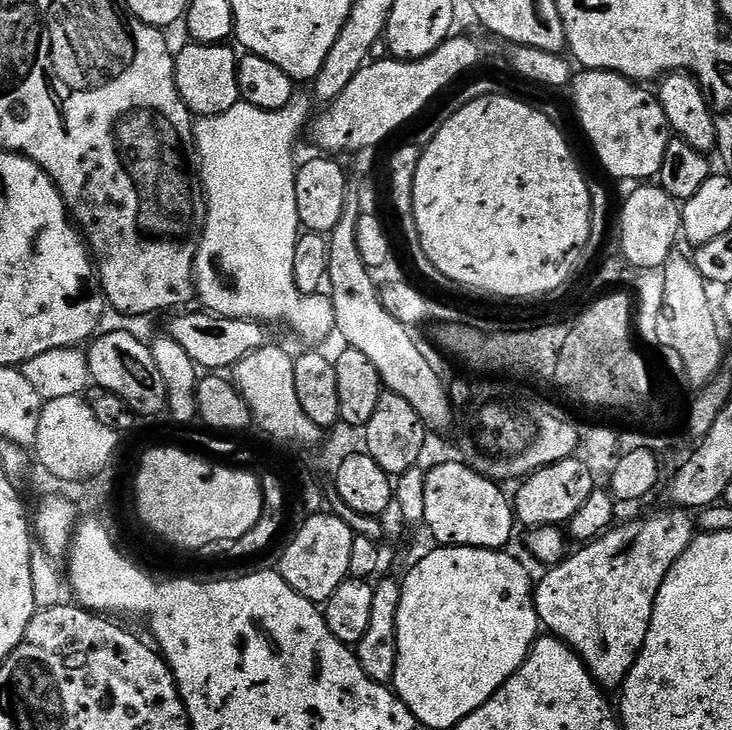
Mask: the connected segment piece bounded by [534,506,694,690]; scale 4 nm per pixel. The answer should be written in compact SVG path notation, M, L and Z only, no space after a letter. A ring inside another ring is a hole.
M668 506L665 512L660 512L649 520L617 523L603 536L577 547L580 549L573 556L572 553L565 555L559 564L549 567L545 571L548 573L535 585L536 613L540 616L541 625L580 655L580 661L586 665L596 683L605 690L619 689L623 685L634 666L636 655L646 642L658 590L674 562L678 562L678 558L692 545L694 520L688 516L691 515L685 509Z

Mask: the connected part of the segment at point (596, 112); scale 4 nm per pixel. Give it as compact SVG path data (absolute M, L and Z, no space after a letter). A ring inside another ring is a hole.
M580 70L571 77L572 104L576 107L576 116L580 119L580 128L588 135L600 164L616 180L636 180L632 182L648 182L659 177L662 166L662 154L666 154L666 146L670 139L668 119L663 113L659 99L647 92L635 80L628 80L616 72L599 70Z

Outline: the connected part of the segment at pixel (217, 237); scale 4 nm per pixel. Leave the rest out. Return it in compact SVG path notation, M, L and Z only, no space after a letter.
M293 91L292 101L278 110L262 110L241 102L222 114L195 121L194 156L198 161L198 179L204 189L206 215L196 250L194 292L204 303L201 305L217 316L257 322L281 320L308 343L305 345L312 346L315 340L324 340L336 332L336 319L334 306L327 295L299 292L294 278L296 241L300 239L302 229L294 198L298 160L292 157L292 151L296 148L296 135L303 128L305 131L313 115L314 105L313 97L304 92Z

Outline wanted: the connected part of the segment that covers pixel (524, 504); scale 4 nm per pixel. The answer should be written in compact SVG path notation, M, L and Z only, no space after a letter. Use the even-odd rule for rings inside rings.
M577 458L559 460L545 468L539 468L519 485L514 496L514 516L517 521L528 524L529 529L564 526L582 510L582 502L590 498L594 490L592 472Z

